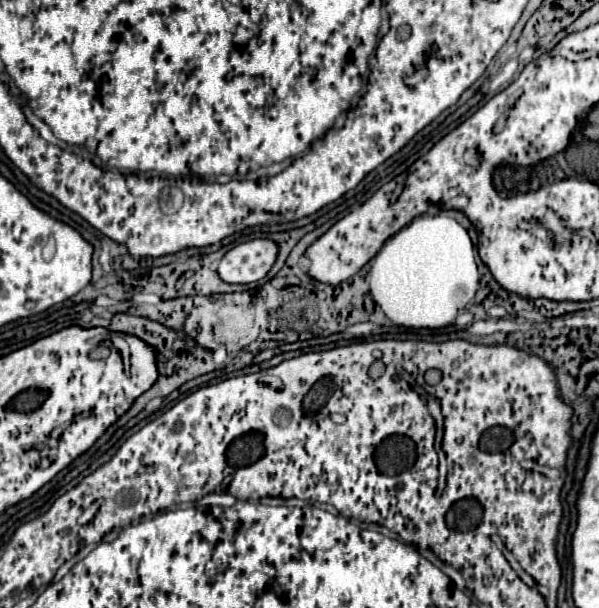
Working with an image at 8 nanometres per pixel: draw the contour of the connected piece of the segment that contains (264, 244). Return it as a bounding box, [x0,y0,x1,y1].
[217,238,279,284]

